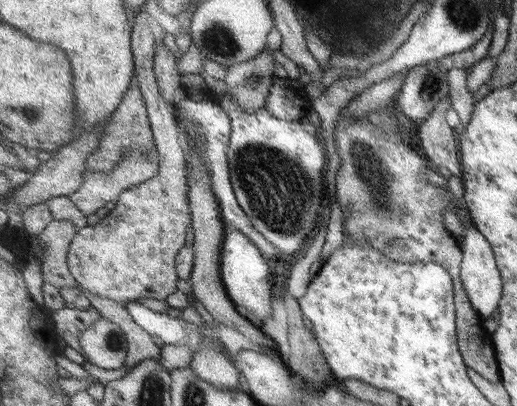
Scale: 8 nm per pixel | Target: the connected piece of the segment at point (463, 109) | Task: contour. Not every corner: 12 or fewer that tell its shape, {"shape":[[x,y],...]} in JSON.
{"shape":[[466,69],[447,73],[452,109],[461,118],[454,129],[459,137],[473,114],[473,93]]}

